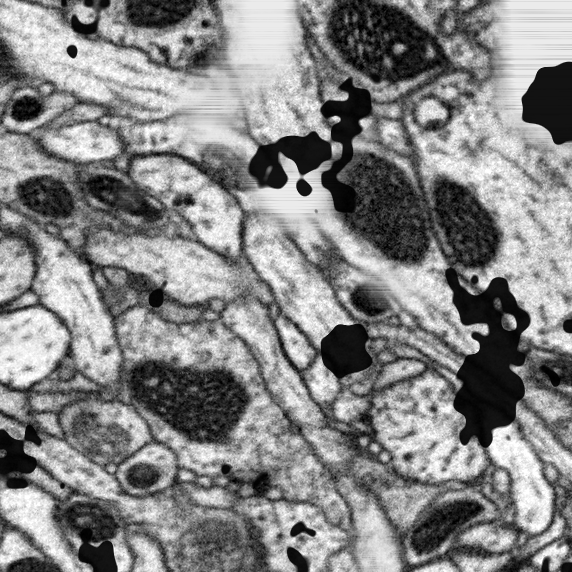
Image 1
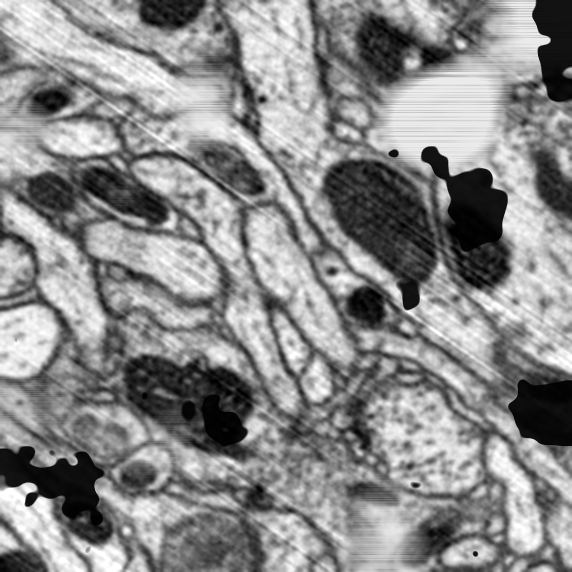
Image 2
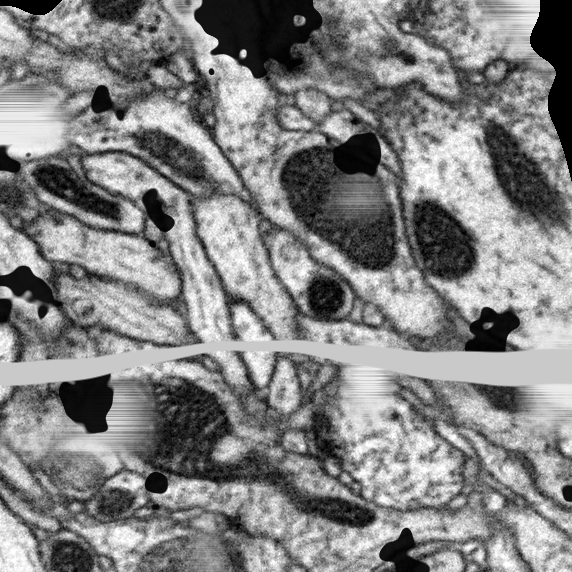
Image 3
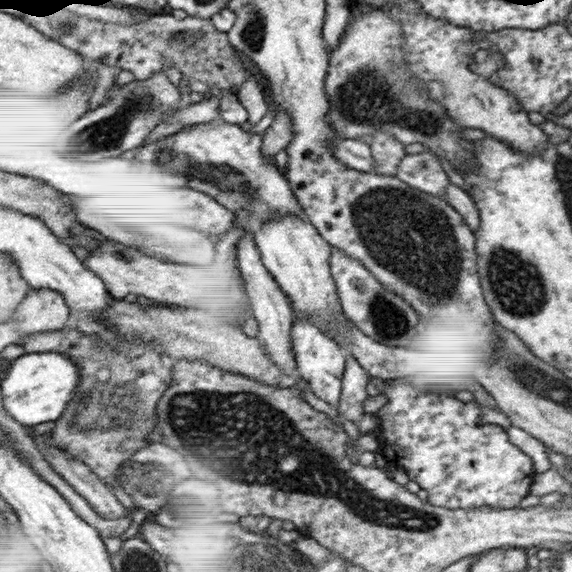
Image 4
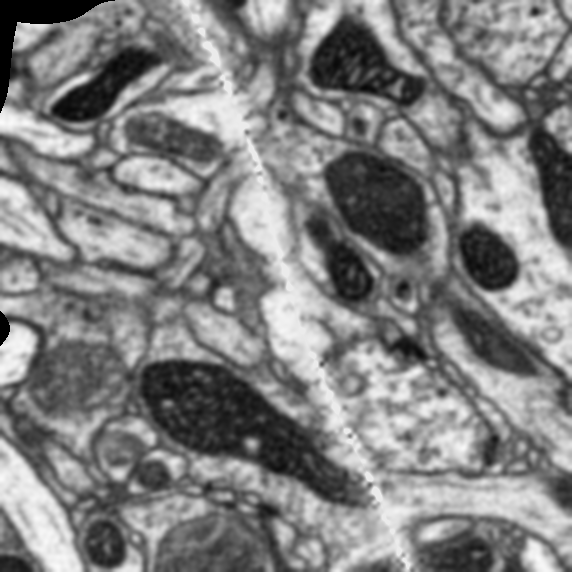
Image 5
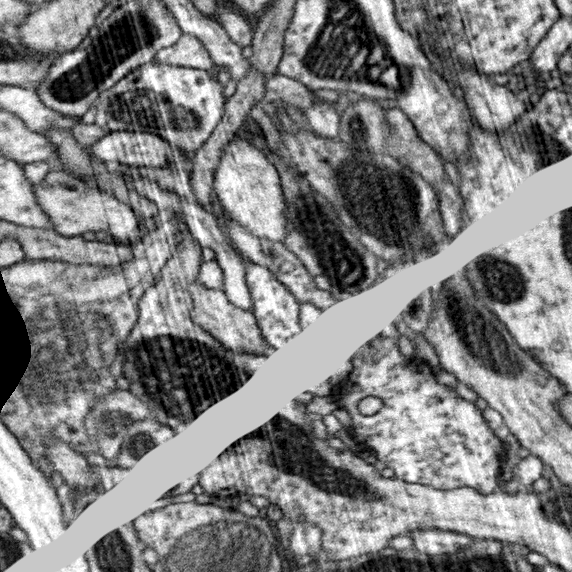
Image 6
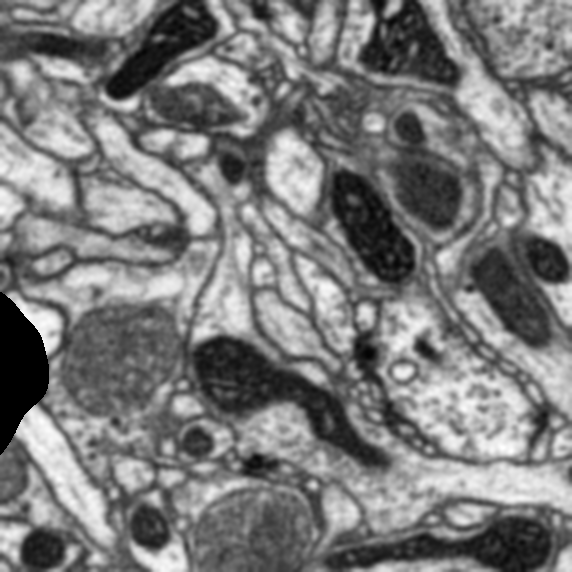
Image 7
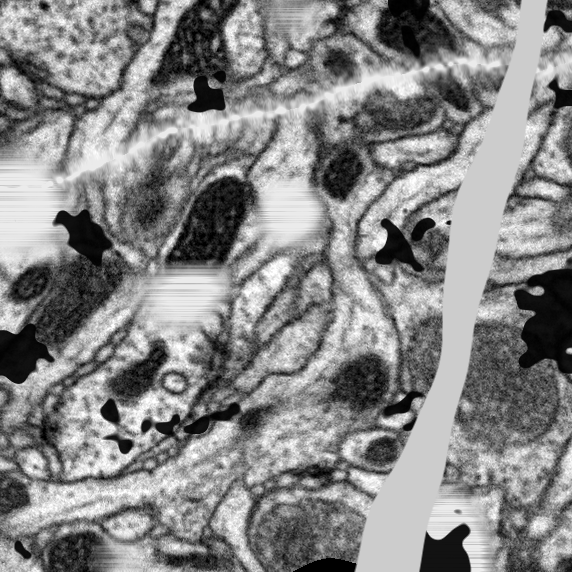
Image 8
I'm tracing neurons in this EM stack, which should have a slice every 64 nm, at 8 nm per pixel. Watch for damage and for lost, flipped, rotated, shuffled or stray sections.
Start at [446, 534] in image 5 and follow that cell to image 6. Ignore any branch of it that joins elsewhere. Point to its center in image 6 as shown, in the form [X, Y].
[432, 542]

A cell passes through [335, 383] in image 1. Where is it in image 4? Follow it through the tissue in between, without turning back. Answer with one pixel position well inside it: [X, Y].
[350, 403]

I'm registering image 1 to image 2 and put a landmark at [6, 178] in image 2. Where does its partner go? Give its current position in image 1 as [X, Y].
[0, 183]

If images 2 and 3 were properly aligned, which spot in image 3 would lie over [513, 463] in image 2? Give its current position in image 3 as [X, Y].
[485, 479]

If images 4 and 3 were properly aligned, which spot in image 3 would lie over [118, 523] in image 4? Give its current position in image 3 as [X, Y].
[52, 517]

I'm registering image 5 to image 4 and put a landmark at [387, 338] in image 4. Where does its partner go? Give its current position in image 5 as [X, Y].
[353, 302]

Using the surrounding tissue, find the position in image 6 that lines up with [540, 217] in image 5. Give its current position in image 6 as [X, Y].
[551, 238]

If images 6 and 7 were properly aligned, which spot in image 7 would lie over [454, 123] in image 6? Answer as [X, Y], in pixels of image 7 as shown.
[506, 123]

